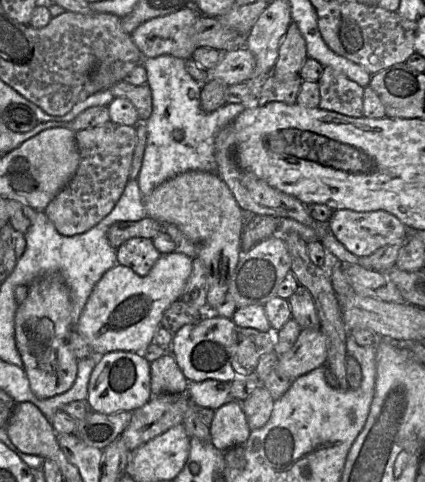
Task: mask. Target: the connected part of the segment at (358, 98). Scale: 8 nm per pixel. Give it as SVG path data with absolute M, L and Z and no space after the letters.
M326 66L318 80L319 108L350 117L363 117L364 88L338 70Z

